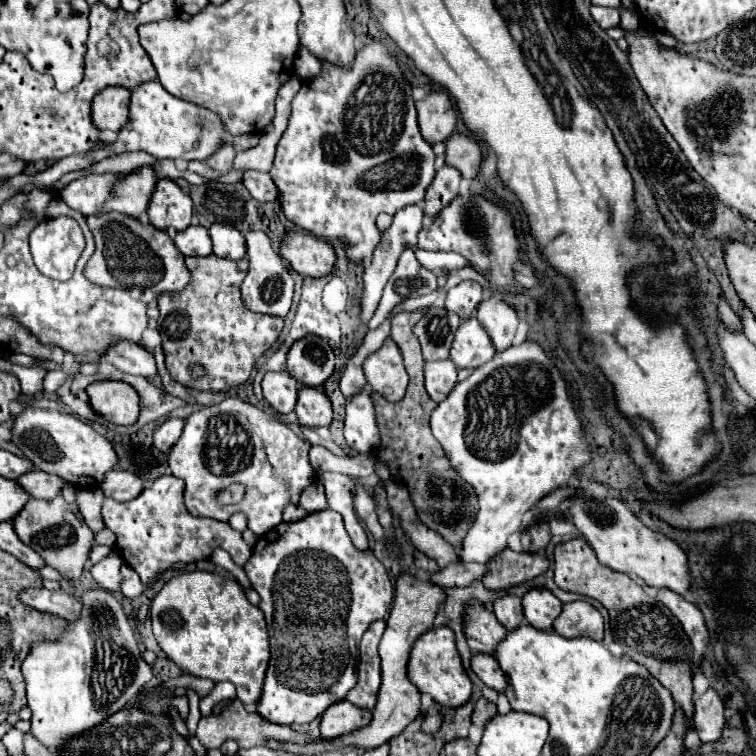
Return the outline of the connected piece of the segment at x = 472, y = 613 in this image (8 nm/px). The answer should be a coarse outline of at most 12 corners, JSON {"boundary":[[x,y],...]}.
{"boundary":[[476,598],[466,602],[470,650],[492,654],[506,628]]}

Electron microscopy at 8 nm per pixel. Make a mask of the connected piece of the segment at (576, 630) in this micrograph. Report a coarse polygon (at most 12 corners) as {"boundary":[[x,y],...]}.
{"boundary":[[592,604],[562,606],[554,630],[600,642],[604,618]]}

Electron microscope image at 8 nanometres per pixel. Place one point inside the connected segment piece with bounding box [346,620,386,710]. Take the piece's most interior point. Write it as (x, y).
(364, 695)

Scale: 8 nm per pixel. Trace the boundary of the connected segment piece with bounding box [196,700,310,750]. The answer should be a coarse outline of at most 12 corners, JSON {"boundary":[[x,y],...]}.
{"boundary":[[238,700],[201,717],[196,736],[204,748],[227,739],[240,748],[308,742],[290,726],[248,712]]}

